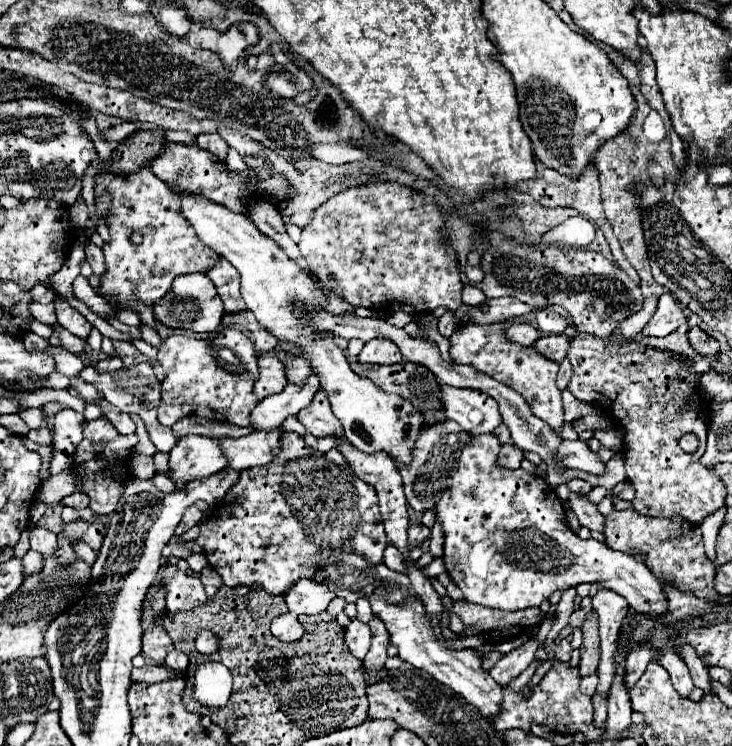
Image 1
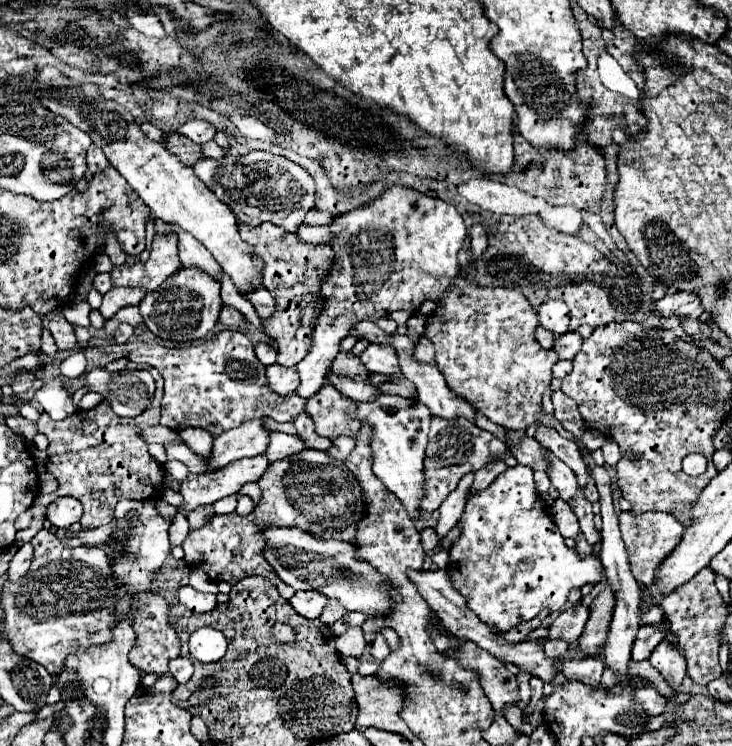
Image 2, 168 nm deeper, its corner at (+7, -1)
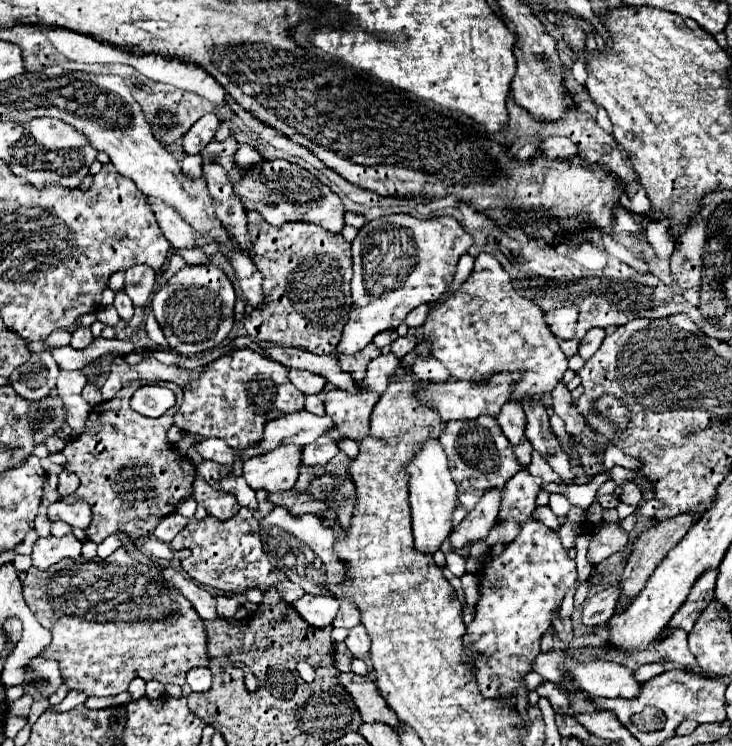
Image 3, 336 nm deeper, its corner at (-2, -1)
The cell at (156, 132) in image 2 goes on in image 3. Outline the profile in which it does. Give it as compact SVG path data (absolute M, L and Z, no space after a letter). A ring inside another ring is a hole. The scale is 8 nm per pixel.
M184 155L182 171L188 177L202 177L202 157L200 155Z

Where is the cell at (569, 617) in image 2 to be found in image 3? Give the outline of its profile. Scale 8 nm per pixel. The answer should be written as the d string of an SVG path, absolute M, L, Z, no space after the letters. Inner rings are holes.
M612 585L612 587L602 589L600 593L592 595L584 607L584 625L588 625L588 627L604 625L614 615L616 599L620 599L618 585Z

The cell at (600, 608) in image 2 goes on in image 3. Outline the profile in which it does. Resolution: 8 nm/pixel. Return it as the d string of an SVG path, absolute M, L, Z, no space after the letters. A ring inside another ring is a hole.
M678 515L678 517L674 517L674 519L656 523L652 529L648 529L642 537L636 539L632 557L630 557L630 561L626 563L624 573L622 573L622 581L620 581L622 597L620 597L620 601L618 601L616 611L626 609L626 605L640 593L640 589L644 587L644 583L648 581L648 577L654 573L654 569L660 565L660 561L668 555L668 551L670 551L672 547L676 547L676 543L680 543L680 539L690 531L692 523L696 523L696 517L692 517L692 515Z

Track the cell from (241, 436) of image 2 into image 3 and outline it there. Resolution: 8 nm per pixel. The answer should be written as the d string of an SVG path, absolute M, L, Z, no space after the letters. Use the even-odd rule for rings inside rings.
M308 411L300 413L288 413L282 415L264 427L264 441L256 447L264 451L272 451L278 445L296 443L296 445L308 445L314 443L318 437L326 435L330 429L334 429L334 423L328 415L312 415Z

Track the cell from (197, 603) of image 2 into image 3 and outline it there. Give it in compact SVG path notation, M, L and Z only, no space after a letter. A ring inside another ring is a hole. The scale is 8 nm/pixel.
M216 597L216 609L218 609L218 615L220 617L226 617L226 619L232 619L236 615L236 611L244 605L244 597Z

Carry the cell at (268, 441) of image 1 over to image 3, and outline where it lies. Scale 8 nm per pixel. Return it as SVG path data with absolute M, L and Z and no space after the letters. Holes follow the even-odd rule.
M328 435L320 437L316 443L310 443L304 447L304 465L326 465L334 455L338 455L338 439L332 439Z

